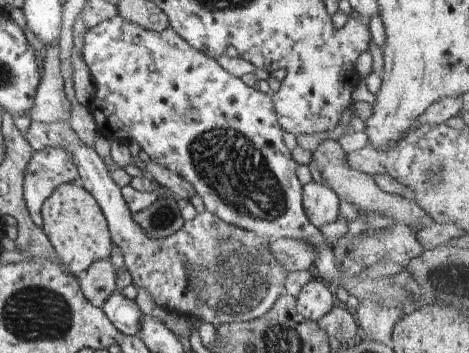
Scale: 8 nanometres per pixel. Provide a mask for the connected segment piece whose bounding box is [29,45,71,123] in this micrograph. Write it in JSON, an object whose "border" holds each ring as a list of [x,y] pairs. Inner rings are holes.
{"border":[[[50,45],[43,61],[44,76],[35,96],[29,118],[39,123],[68,122],[71,104],[64,93],[64,81],[60,73],[59,45]]]}

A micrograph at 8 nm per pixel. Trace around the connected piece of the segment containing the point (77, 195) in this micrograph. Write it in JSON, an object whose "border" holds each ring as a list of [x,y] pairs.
{"border":[[[79,182],[57,186],[44,200],[41,214],[44,234],[50,239],[60,260],[75,276],[85,273],[93,262],[110,258],[114,244],[106,217],[96,199]]]}

